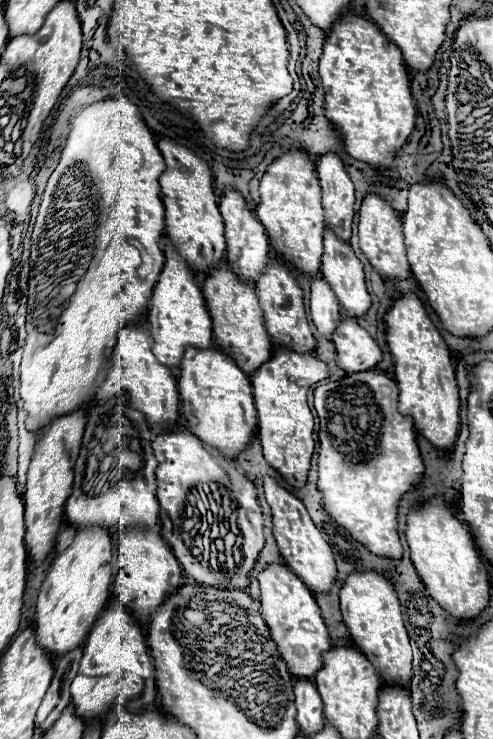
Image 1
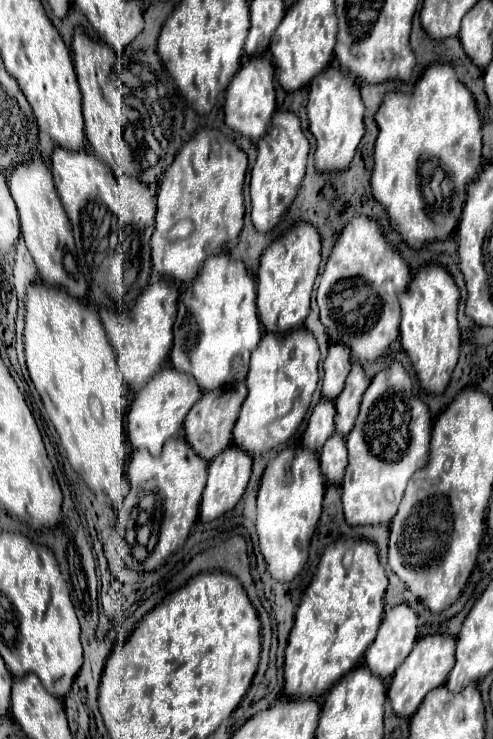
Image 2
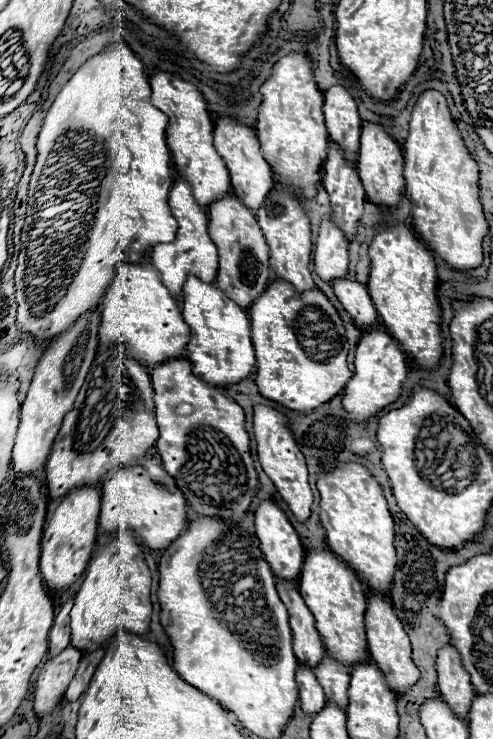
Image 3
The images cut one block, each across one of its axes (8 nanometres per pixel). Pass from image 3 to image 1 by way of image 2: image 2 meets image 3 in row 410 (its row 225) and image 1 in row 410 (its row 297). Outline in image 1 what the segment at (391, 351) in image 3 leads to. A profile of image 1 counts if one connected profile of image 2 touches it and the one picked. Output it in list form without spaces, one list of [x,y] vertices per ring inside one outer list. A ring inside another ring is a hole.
[[[366,370],[354,372],[338,382],[330,382],[318,386],[314,390],[314,406],[320,418],[320,456],[318,456],[318,470],[320,480],[318,488],[322,490],[324,508],[328,514],[344,526],[358,542],[362,542],[372,554],[386,556],[386,558],[400,558],[402,544],[396,532],[396,516],[398,516],[398,500],[402,494],[410,492],[424,474],[424,464],[416,444],[416,432],[412,418],[398,412],[398,386],[392,378],[384,372]],[[358,380],[368,380],[370,390],[362,392],[362,388],[354,388]]]

